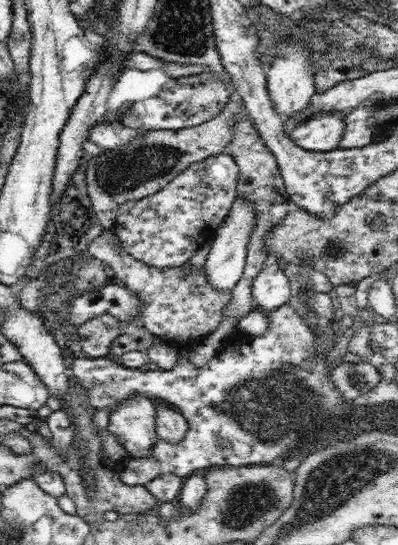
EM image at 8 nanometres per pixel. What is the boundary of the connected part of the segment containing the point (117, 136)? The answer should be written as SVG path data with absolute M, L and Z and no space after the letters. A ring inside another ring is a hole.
M102 120L100 124L96 124L90 130L90 138L88 140L92 144L96 144L100 150L116 150L126 146L128 142L140 138L141 134L135 129L126 127L122 122L105 122Z

